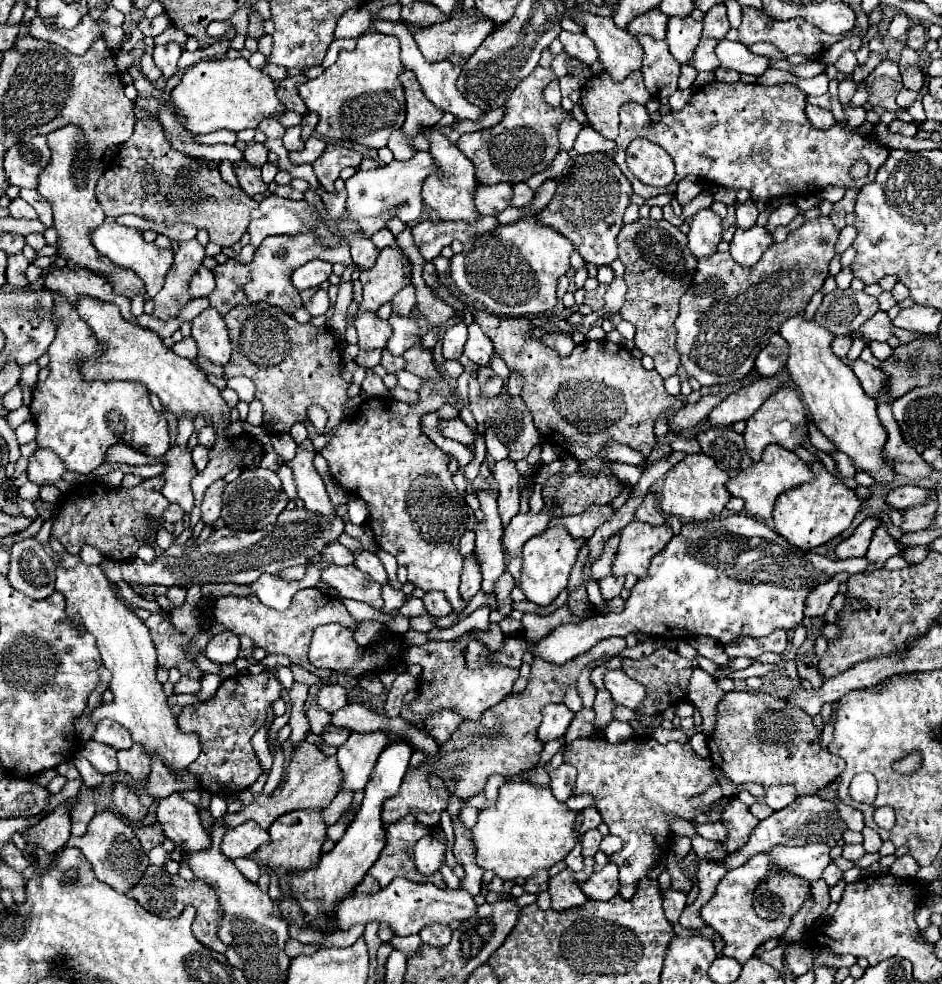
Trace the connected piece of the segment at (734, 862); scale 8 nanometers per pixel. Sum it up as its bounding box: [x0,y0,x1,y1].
[723,794,847,870]

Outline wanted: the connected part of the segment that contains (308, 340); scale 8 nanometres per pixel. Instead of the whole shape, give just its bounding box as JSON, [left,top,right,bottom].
[223,304,349,450]

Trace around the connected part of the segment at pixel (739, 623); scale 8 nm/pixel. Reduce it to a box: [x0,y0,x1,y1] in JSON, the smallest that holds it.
[531,514,869,664]

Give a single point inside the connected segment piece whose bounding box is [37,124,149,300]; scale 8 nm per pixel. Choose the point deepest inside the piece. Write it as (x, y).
(68, 182)

